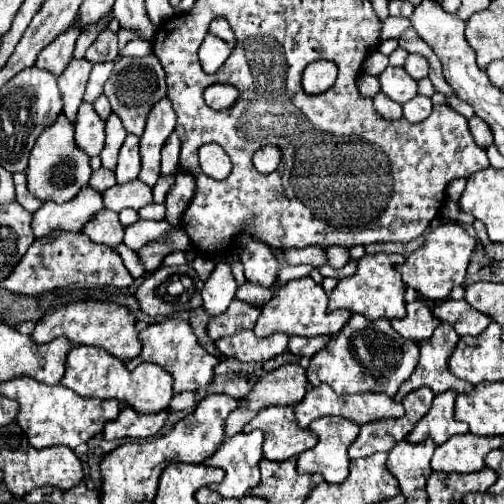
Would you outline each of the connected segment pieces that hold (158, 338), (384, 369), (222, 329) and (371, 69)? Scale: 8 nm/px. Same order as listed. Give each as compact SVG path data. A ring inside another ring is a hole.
M166 318L158 324L150 324L146 330L140 332L140 340L144 344L142 354L126 362L128 370L134 370L142 362L154 362L174 376L174 392L184 392L184 390L196 392L196 390L204 388L206 384L210 384L210 380L214 376L214 366L220 362L216 356L208 354L198 344L198 338L196 338L192 326L182 318Z
M352 314L348 324L336 334L336 340L316 352L306 370L308 382L318 386L326 382L338 394L358 394L358 392L384 392L394 396L404 380L410 378L420 360L418 342L404 340L390 324L388 318L368 320L362 314Z
M234 300L230 308L222 316L214 316L208 324L208 336L212 340L220 340L224 336L232 336L240 330L252 330L262 306L260 304L248 304L242 300Z
M374 50L368 58L366 58L366 62L364 62L364 72L366 74L372 74L372 76L378 76L378 74L382 74L382 70L388 66L388 56L384 56L384 54L380 54L378 50Z

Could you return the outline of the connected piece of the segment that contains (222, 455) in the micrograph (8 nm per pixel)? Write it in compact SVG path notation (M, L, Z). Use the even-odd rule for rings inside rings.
M254 430L250 434L236 434L222 442L222 448L204 460L206 466L220 466L226 476L220 484L212 484L214 492L220 492L226 498L240 498L260 482L258 462L262 460L264 434Z

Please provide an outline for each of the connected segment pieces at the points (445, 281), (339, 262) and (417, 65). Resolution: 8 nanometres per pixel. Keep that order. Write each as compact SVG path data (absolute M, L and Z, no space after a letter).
M442 224L426 236L426 242L412 252L404 264L398 266L404 282L412 286L416 292L430 300L444 300L450 296L454 286L464 284L466 268L470 262L470 254L476 246L476 240L460 226L460 224Z
M326 248L326 258L328 258L328 266L338 270L348 262L348 248Z
M408 54L406 58L406 64L404 64L404 70L414 78L414 80L420 80L420 78L426 78L428 76L428 60L420 54Z

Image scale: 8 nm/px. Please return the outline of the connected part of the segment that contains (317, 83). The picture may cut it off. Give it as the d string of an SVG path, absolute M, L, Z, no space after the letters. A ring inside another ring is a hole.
M328 60L312 62L312 64L308 64L306 70L304 70L302 86L304 86L304 90L308 90L310 94L324 92L324 90L328 90L328 88L336 82L336 74L338 74L338 68L336 68L332 62L328 62Z

